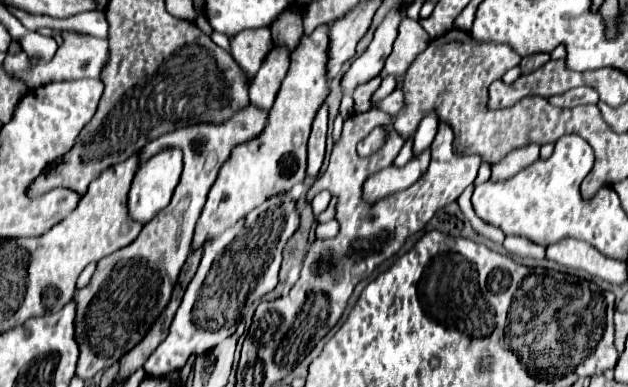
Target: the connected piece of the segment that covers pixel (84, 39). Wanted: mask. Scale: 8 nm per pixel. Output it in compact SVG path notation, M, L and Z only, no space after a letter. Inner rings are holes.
M65 34L63 46L59 46L55 58L47 64L33 64L31 66L31 86L45 86L55 80L79 80L79 78L95 78L103 80L103 68L109 58L109 44L107 40L93 38L87 34Z

